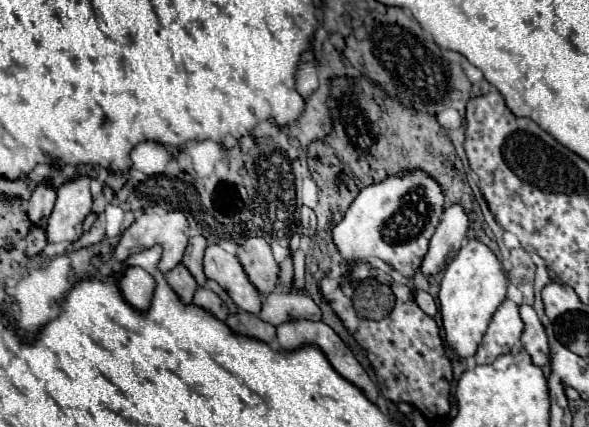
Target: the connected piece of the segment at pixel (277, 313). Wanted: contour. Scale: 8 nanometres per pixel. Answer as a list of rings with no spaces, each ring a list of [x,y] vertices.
[[[269,294],[265,296],[257,316],[279,326],[285,320],[321,320],[321,310],[307,294]]]

